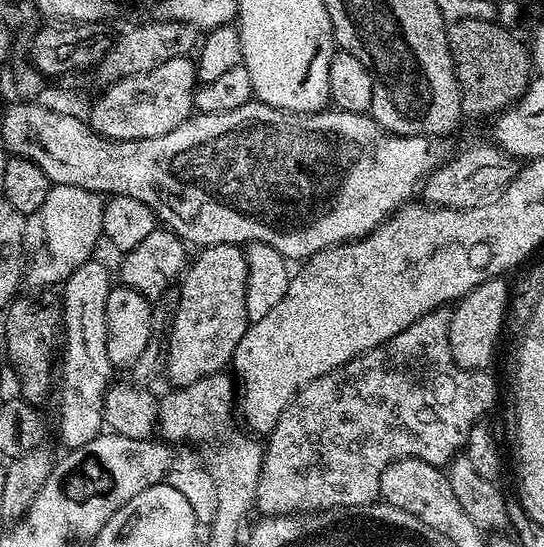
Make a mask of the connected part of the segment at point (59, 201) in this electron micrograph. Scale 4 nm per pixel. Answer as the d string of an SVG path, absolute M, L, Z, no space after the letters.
M52 185L47 194L47 202L39 206L31 215L25 217L23 242L27 267L23 280L33 290L49 290L57 284L64 285L65 280L79 266L83 266L94 255L97 243L102 243L103 210L105 200L98 193L83 190L79 186Z

